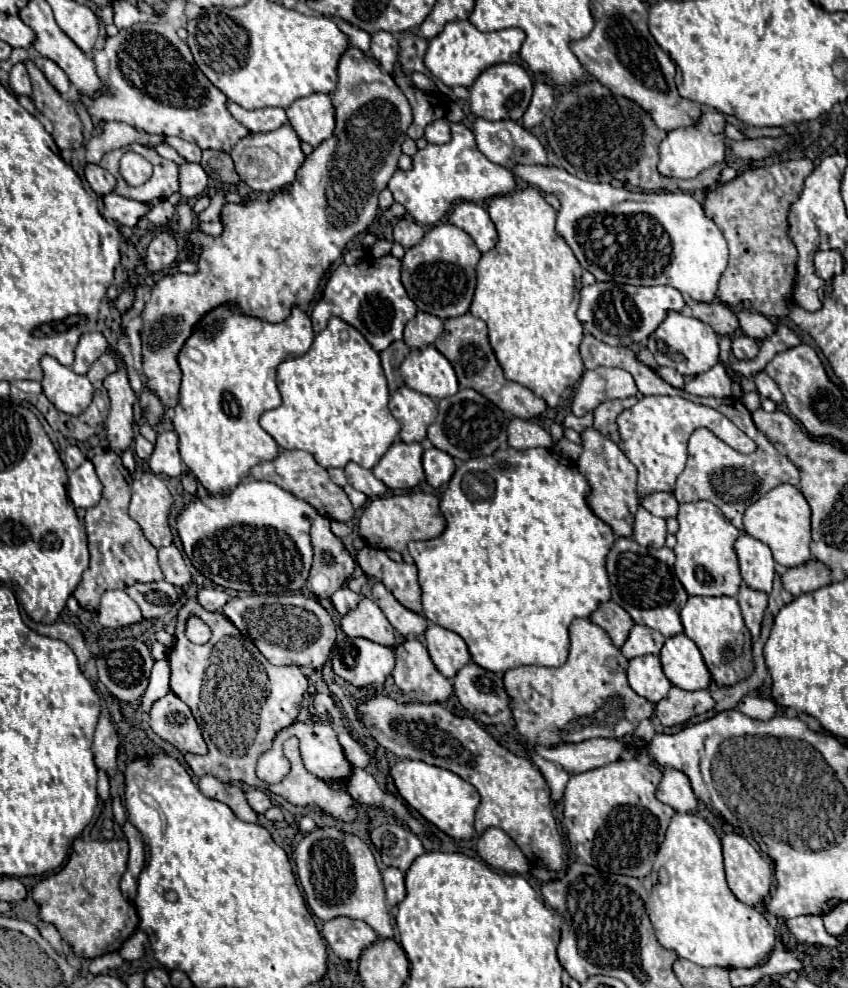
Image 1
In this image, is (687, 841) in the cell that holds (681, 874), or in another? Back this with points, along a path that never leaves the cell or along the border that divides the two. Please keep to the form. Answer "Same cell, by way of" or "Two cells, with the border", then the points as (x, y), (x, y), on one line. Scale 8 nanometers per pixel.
Same cell, by way of (682, 852)

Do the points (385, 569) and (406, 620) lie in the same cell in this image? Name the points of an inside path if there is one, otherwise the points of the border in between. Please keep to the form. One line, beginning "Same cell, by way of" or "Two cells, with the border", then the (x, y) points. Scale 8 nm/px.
Two cells, with the border (372, 582), (382, 582), (385, 588), (405, 608), (421, 614)

